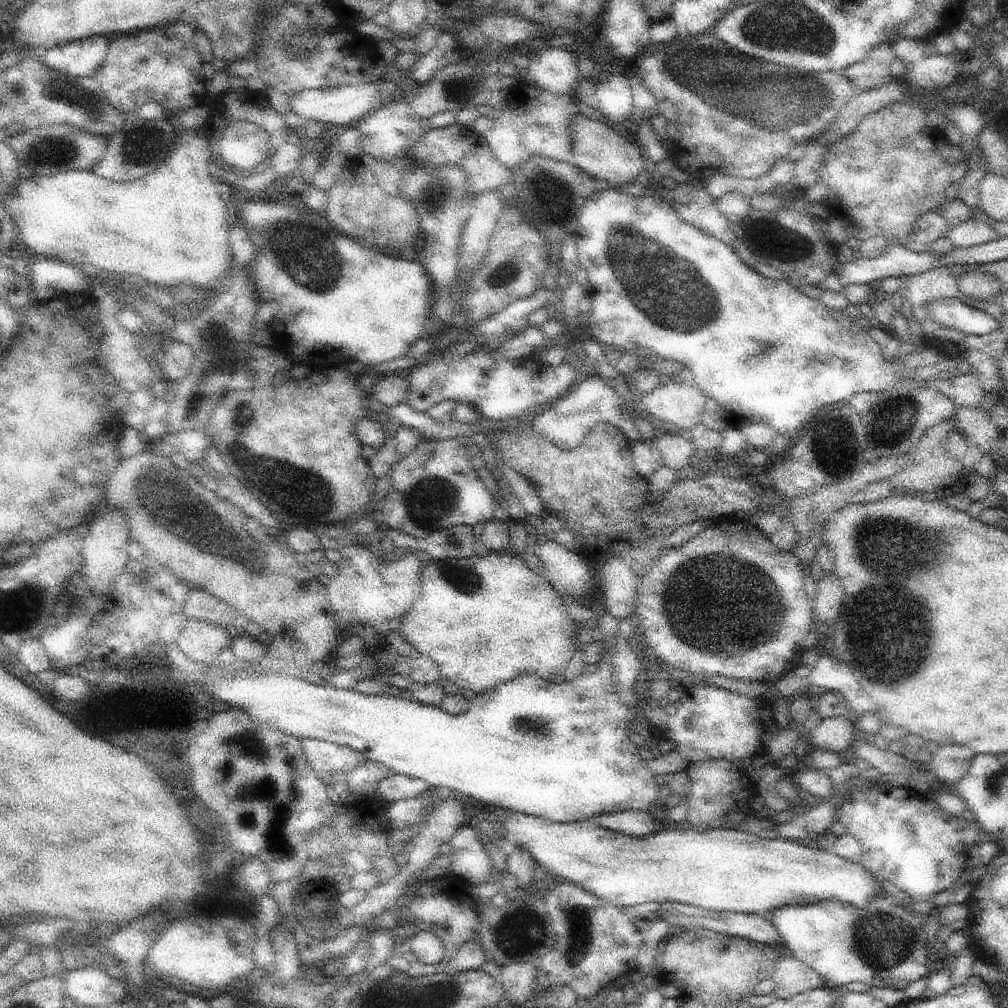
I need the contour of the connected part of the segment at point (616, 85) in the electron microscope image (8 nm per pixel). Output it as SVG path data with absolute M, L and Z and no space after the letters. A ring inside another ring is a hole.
M609 74L609 80L595 82L595 96L593 104L595 110L599 110L607 122L615 128L621 128L623 120L629 120L633 112L633 96L629 90L629 80L623 78L623 74Z

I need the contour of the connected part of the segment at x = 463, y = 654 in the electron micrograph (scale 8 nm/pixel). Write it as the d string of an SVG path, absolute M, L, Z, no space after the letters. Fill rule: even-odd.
M489 552L483 558L471 554L469 558L437 556L425 560L419 598L401 618L401 630L417 654L429 656L437 664L443 684L449 682L459 690L471 690L475 696L495 690L521 674L537 674L547 682L553 682L553 678L555 682L563 680L567 664L581 646L581 628L573 622L549 582L537 570L529 570L523 558L507 552Z

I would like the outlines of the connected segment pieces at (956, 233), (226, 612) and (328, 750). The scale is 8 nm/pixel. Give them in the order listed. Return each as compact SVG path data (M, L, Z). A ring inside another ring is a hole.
M965 220L963 224L957 224L955 228L951 228L945 238L955 248L973 248L973 246L981 246L987 242L995 242L1001 238L1001 234L997 234L993 228L989 228L983 222Z
M191 590L183 604L183 616L187 620L199 620L227 630L227 626L235 624L237 612L205 590Z
M311 738L301 740L301 750L303 750L305 762L323 780L323 784L331 782L329 780L331 774L339 770L349 774L365 762L363 756L355 750L349 750L349 746L337 746L331 742L321 742L321 740L311 740Z

